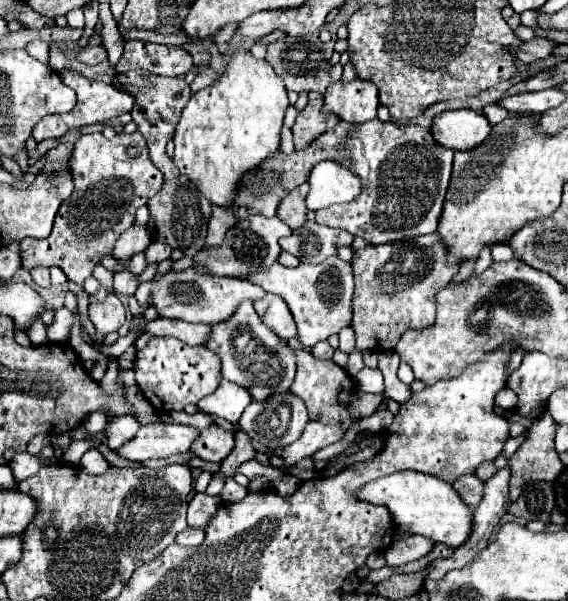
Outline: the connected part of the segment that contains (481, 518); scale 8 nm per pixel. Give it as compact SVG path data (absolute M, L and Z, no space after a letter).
M505 466L503 470L499 470L493 478L489 478L489 480L485 482L483 500L479 502L479 506L473 508L473 528L471 528L471 536L467 538L465 544L461 544L461 546L453 552L453 556L443 558L443 560L441 560L441 558L435 560L435 562L431 564L431 570L429 570L429 574L427 574L425 578L439 580L439 578L445 576L445 572L449 572L449 570L453 570L453 568L463 568L465 564L469 564L469 562L475 558L475 554L477 554L481 548L487 546L487 542L489 542L489 538L491 538L491 534L493 534L493 528L499 524L501 516L505 514L507 506L511 504L511 502L509 502L509 474L511 474L511 468Z

